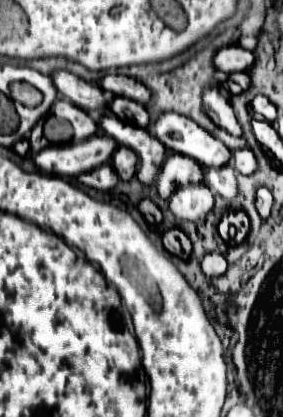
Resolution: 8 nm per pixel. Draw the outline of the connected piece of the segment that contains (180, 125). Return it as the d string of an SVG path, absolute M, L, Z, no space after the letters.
M176 112L160 114L148 126L148 132L168 150L194 158L202 166L224 166L232 156L232 152L220 140L200 128L194 120Z

